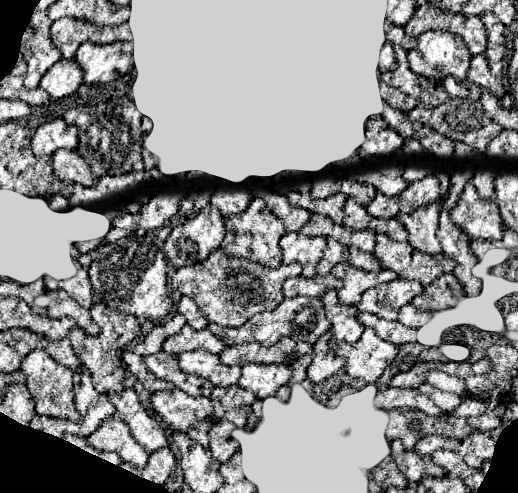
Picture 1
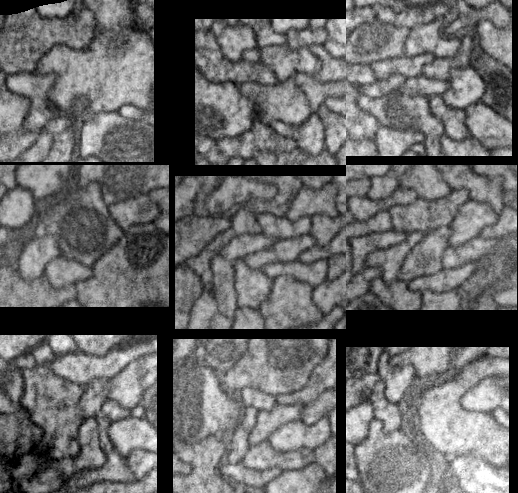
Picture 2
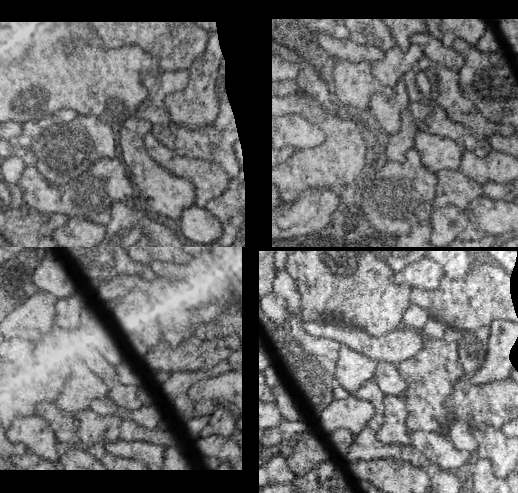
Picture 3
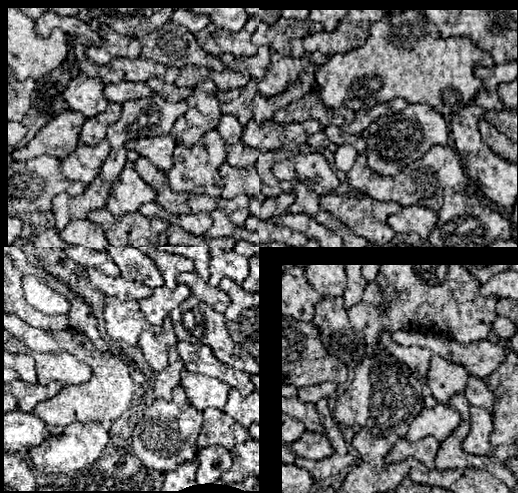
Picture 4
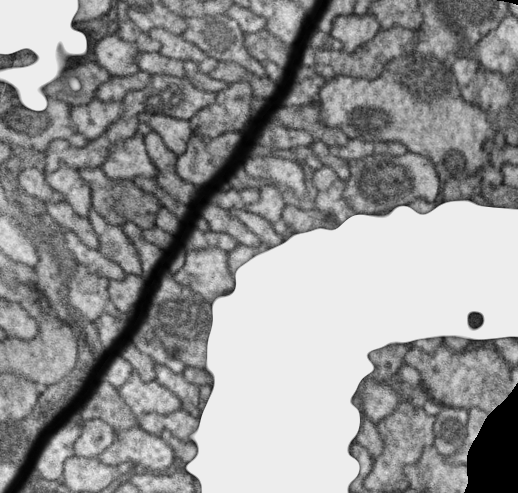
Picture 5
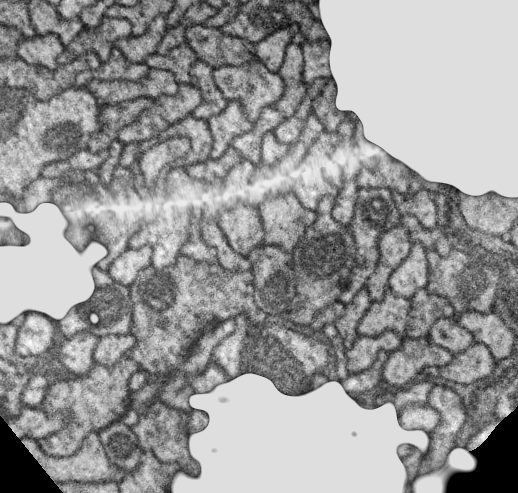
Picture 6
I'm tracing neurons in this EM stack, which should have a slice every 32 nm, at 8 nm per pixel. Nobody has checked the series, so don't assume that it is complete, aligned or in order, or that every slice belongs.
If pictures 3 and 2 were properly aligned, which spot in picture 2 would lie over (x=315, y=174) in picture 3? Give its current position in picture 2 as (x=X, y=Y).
(x=472, y=438)

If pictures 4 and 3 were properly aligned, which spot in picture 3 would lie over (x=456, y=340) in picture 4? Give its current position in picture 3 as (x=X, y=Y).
(x=366, y=331)

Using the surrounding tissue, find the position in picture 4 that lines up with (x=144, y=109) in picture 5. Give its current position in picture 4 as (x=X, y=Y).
(x=127, y=138)

